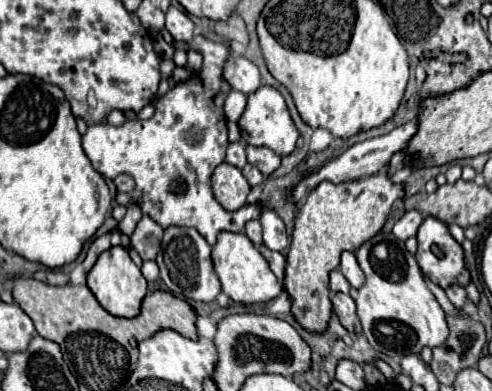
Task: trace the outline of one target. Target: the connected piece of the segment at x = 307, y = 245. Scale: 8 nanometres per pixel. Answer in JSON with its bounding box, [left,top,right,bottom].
[284,171,406,331]

